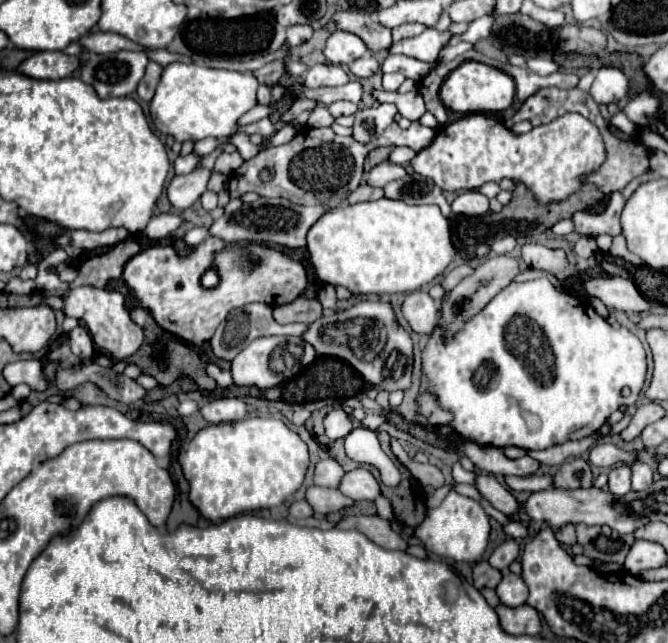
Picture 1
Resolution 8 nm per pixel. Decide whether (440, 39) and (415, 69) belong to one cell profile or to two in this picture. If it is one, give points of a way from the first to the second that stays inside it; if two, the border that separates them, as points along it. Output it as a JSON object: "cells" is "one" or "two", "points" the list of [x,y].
{"cells":"two","points":[[386,54],[402,54],[405,56],[409,56],[409,58],[415,58],[415,60],[421,60],[421,62],[426,62],[434,65]]}

